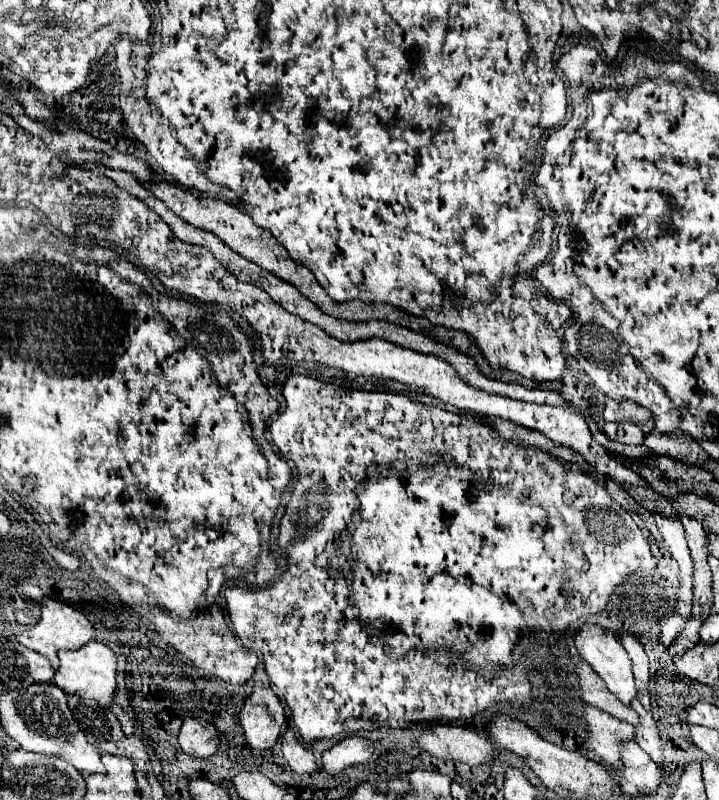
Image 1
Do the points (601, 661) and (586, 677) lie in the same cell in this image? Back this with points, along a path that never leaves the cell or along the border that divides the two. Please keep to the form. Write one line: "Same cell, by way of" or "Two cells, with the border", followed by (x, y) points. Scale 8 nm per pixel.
Two cells, with the border (583, 660), (593, 667), (597, 675), (604, 679), (607, 687), (623, 703), (630, 705)

